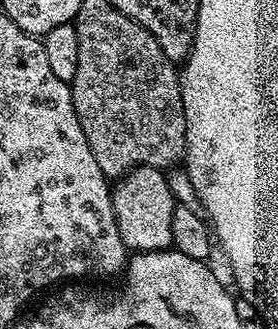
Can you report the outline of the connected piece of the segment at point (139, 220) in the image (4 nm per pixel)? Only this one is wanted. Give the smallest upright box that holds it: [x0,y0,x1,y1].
[112,165,175,253]

